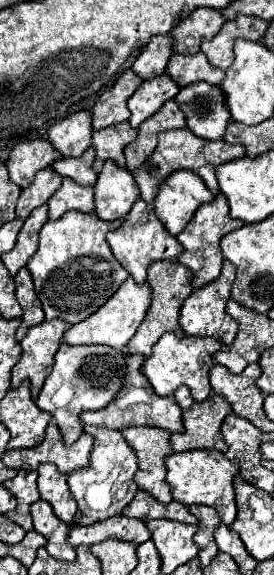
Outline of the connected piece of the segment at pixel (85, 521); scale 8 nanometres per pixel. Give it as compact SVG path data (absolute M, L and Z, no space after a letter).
M96 426L96 430L92 432L92 438L94 438L94 448L90 452L88 468L68 474L70 492L74 500L78 502L78 512L74 518L74 524L78 526L90 526L94 522L102 522L116 514L122 514L124 506L138 492L138 486L134 482L134 474L138 470L136 454L130 448L130 444L124 440L122 432Z

